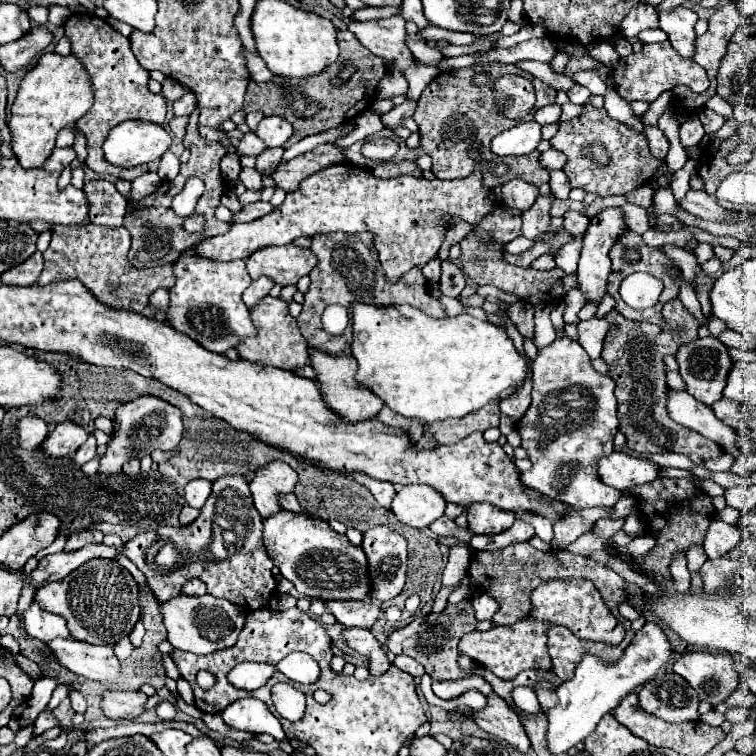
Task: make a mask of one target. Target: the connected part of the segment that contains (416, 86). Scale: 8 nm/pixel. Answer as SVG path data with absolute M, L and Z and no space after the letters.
M418 64L418 68L414 68L414 70L406 70L404 76L406 76L408 84L410 84L410 88L406 92L406 98L408 100L418 100L422 90L434 80L436 74L438 72L432 66L424 66L424 64Z

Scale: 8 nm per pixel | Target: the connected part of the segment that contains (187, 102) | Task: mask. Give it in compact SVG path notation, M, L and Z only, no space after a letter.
M186 92L182 98L178 98L176 102L174 102L174 116L190 116L190 112L194 110L194 106L196 106L196 96L194 94L190 94L190 92Z

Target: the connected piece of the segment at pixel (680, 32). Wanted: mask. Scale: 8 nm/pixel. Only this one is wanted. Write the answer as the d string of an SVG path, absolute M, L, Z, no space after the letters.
M674 8L670 12L658 12L660 28L668 34L670 44L678 50L680 56L692 58L694 56L694 24L698 20L698 14L688 8Z

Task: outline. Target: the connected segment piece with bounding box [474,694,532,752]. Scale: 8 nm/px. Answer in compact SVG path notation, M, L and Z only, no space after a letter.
M498 694L488 696L488 706L484 710L474 710L474 722L518 752L528 752L532 746L520 716Z

